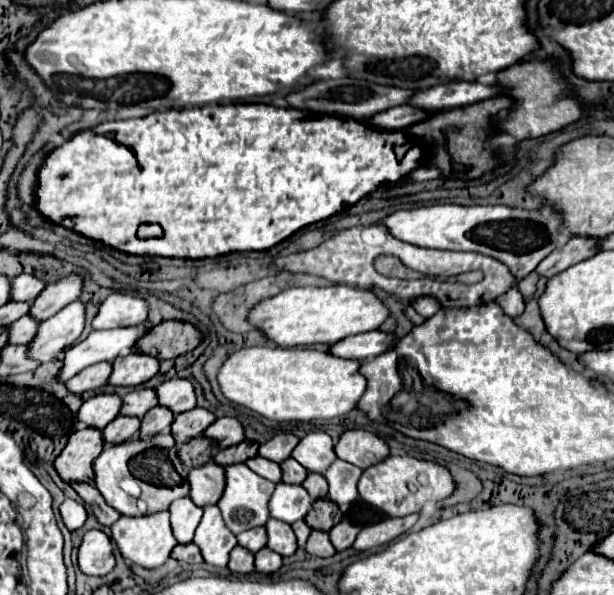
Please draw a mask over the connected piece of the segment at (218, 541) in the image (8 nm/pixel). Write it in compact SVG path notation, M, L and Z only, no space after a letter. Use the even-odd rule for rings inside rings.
M206 506L200 526L196 528L194 544L200 548L204 562L224 568L228 554L236 546L236 536L226 528L218 506Z

